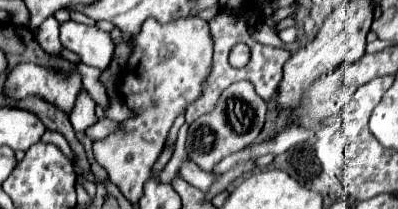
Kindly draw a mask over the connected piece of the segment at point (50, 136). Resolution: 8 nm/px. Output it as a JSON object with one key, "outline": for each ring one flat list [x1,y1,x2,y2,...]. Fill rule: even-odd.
{"outline":[[45,131,43,137,41,137,41,141,43,141,43,143,55,143,65,155,69,155,69,157,73,159,73,153,71,153,71,149,69,149,69,143,67,143,59,133,55,133,55,131]]}

